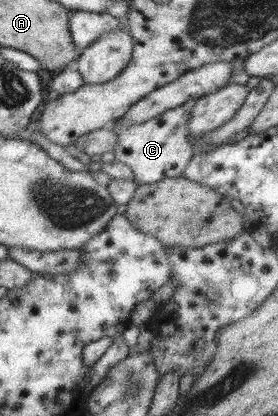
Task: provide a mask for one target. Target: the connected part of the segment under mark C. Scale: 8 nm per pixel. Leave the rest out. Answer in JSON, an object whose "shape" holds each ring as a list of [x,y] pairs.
{"shape":[[[190,98],[184,104],[174,106],[174,109],[166,110],[142,124],[123,126],[120,117],[112,122],[113,125],[108,125],[112,133],[118,137],[118,146],[112,152],[114,159],[130,167],[132,180],[137,185],[158,182],[164,178],[182,177],[182,172],[190,162],[194,151],[187,138],[187,115],[194,103],[196,98]]]}

